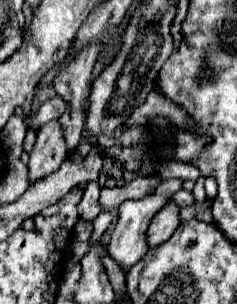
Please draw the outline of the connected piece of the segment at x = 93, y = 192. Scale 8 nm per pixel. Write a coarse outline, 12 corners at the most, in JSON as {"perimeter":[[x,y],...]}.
{"perimeter":[[88,182],[78,204],[82,222],[92,222],[100,214],[100,188]]}

